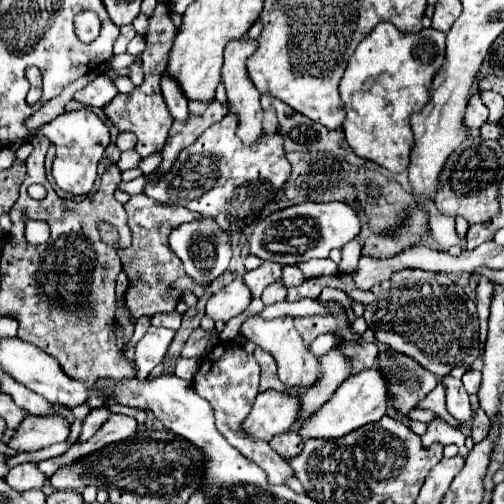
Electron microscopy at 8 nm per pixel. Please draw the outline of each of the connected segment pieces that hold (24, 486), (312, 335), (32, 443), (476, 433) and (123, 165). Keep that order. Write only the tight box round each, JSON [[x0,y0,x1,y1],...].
[[6,463,46,491],[294,317,336,343],[8,415,70,451],[472,409,490,443],[118,149,142,171]]

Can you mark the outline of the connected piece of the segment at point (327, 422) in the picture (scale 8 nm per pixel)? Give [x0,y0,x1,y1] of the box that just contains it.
[300,367,390,439]

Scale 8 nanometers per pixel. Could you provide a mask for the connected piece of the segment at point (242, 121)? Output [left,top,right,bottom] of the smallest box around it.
[222,39,262,145]

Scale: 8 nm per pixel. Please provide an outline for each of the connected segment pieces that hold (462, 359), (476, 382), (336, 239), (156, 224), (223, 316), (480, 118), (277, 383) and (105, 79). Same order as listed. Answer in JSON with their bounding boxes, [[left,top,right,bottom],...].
[[286,269,480,375],[462,371,480,393],[250,201,362,265],[118,195,208,321],[206,279,252,323],[464,93,488,129],[254,347,288,391],[74,73,116,107]]

